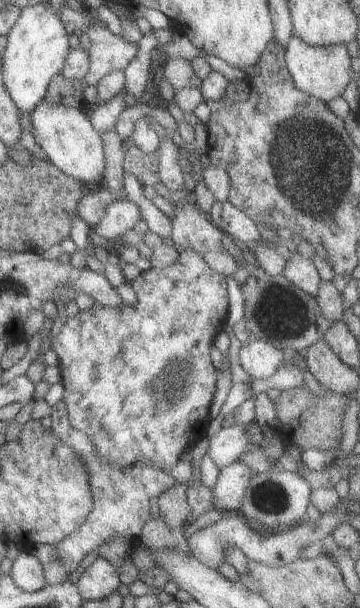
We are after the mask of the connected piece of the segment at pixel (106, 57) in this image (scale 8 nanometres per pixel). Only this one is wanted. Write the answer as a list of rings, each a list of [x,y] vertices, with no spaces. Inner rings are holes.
[[[87,18],[89,22],[88,28],[85,33],[89,38],[88,54],[88,71],[83,75],[80,80],[83,87],[87,85],[95,85],[96,82],[107,73],[111,71],[123,70],[129,60],[135,56],[137,45],[136,43],[130,43],[119,35],[114,35],[107,27],[99,25],[95,19]]]

